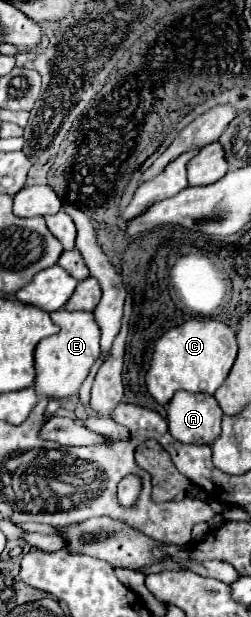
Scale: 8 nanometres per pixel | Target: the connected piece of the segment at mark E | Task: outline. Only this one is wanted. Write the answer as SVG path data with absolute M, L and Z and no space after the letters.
M60 308L52 312L50 318L56 326L60 326L60 332L44 338L36 346L34 390L38 396L48 396L48 398L74 396L78 394L82 382L90 374L90 368L94 366L94 362L100 358L100 328L92 312L68 312Z

